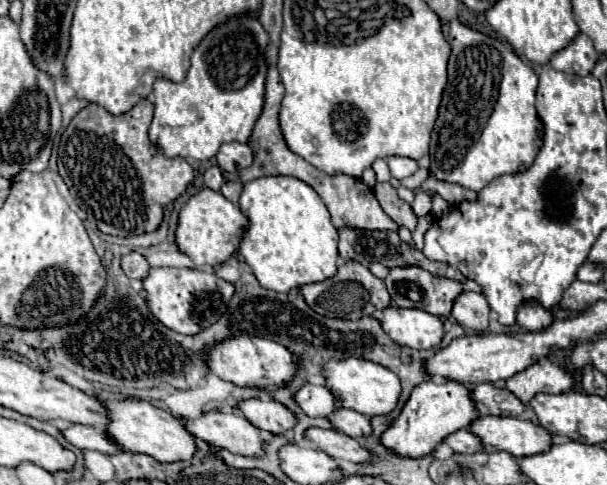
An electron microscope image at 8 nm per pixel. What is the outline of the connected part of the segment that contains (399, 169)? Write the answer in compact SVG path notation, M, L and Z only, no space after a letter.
M401 156L387 158L387 164L389 164L389 170L391 170L391 176L397 178L397 180L415 174L417 168L419 168L413 158L401 158Z

